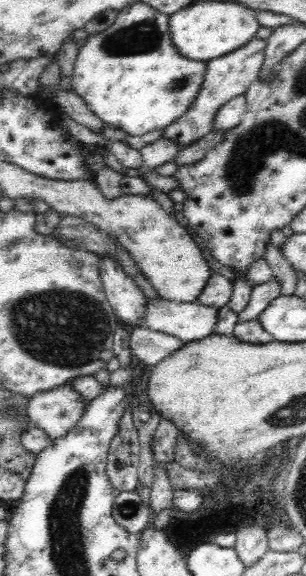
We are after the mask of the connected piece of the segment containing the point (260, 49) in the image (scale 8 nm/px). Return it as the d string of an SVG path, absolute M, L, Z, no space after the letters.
M253 38L247 45L231 53L206 61L206 71L204 71L204 79L202 79L200 91L196 93L196 97L190 103L188 111L185 111L184 115L176 118L176 121L161 129L160 137L176 142L178 151L180 151L190 147L190 144L214 130L213 121L215 120L216 112L227 101L234 99L236 96L244 95L256 80L256 75L258 75L260 65L262 65L264 59L266 45L267 41Z

